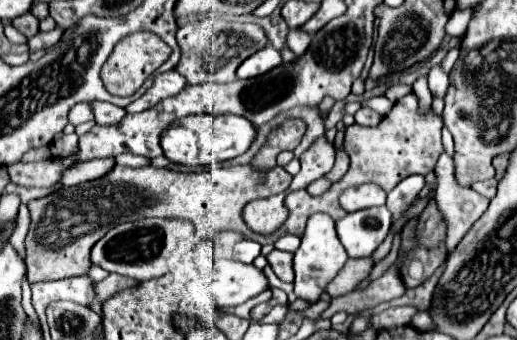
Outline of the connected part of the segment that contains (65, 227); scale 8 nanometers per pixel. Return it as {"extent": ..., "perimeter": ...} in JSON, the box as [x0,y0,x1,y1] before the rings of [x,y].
{"extent":[25,165,291,281],"perimeter":[[[115,165],[107,175],[87,181],[75,187],[59,187],[47,197],[29,201],[29,233],[25,237],[27,251],[27,281],[57,281],[67,277],[87,275],[91,261],[87,259],[91,247],[115,225],[127,221],[139,221],[145,217],[161,219],[185,219],[197,227],[199,239],[209,239],[219,231],[237,231],[245,239],[253,239],[261,245],[275,243],[277,233],[259,235],[253,233],[243,217],[243,207],[259,197],[269,197],[287,191],[291,175],[283,167],[275,167],[261,175],[249,165],[237,167],[211,167],[203,173],[177,173],[157,167],[123,167]]]}

